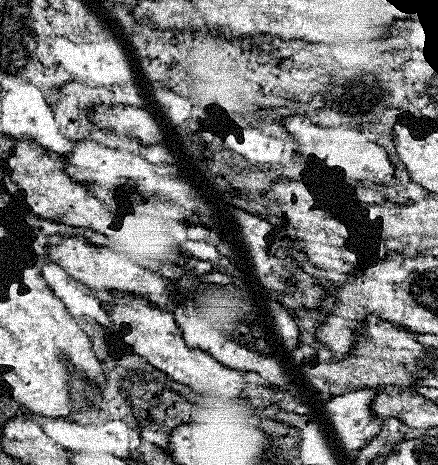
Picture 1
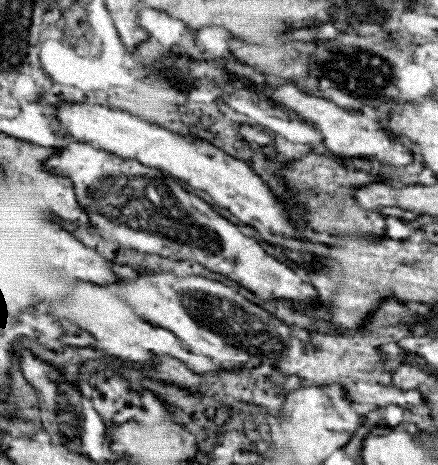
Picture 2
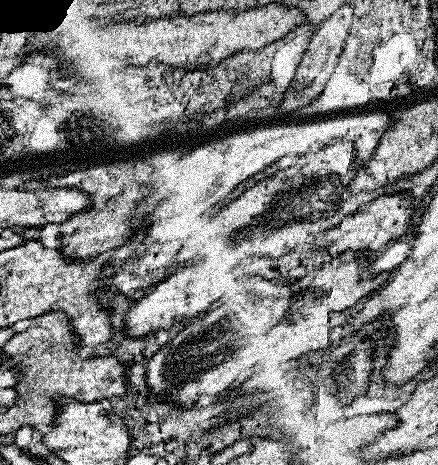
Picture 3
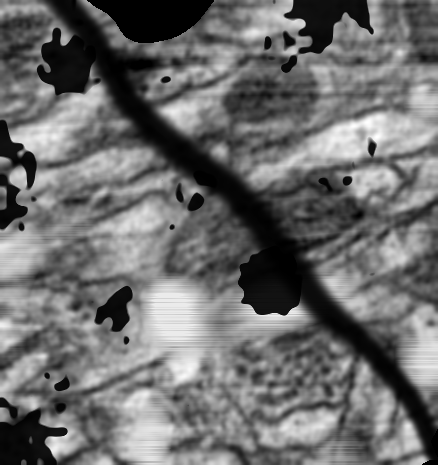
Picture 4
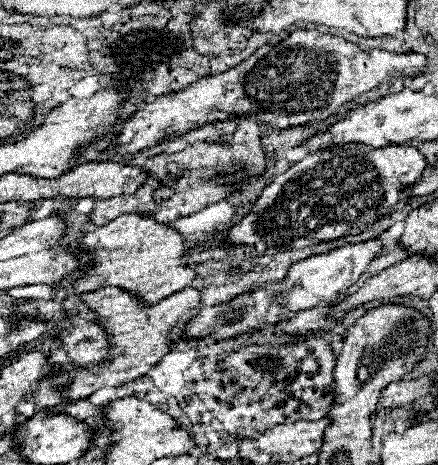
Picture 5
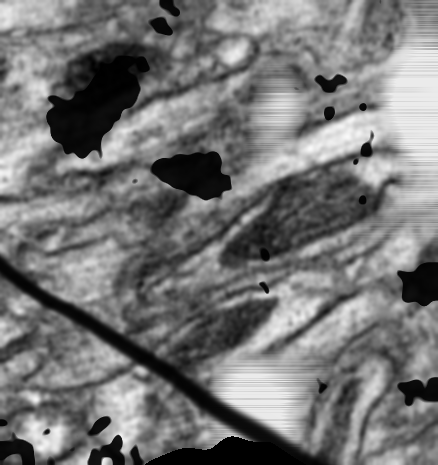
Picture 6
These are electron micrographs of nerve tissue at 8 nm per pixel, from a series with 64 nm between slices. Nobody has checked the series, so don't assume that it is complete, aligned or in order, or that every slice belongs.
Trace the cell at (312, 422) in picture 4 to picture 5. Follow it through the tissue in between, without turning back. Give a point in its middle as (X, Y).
(297, 440)

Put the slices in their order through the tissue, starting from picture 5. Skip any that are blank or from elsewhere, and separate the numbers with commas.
5, 4, 6, 2, 3, 1

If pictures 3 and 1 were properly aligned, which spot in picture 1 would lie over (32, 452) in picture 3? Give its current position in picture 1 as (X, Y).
(385, 444)

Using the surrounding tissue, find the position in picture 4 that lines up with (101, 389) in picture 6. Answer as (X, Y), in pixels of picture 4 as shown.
(101, 395)

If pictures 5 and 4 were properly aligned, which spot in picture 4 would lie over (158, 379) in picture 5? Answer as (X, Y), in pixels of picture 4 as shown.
(173, 367)

